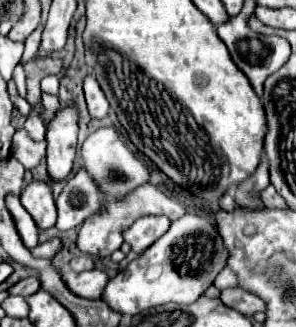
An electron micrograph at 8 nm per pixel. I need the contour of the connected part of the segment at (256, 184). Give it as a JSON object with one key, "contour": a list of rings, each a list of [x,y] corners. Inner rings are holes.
{"contour":[[[262,158],[262,164],[260,164],[258,172],[250,180],[236,186],[236,192],[234,192],[236,204],[244,210],[264,210],[260,194],[268,184],[270,184],[270,180],[268,180],[268,162],[266,162],[266,158]]]}

